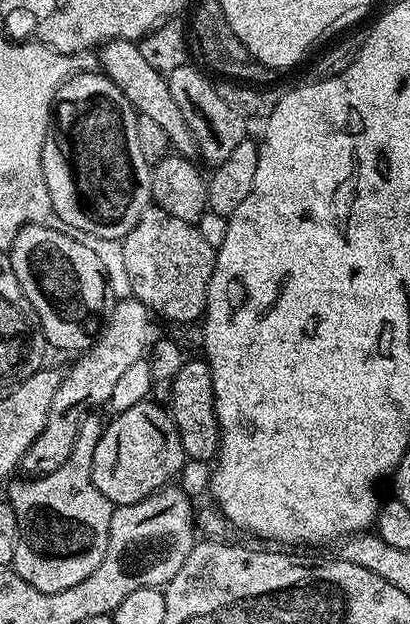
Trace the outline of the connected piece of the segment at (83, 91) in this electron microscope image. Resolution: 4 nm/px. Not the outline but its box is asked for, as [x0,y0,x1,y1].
[43,71,153,241]

